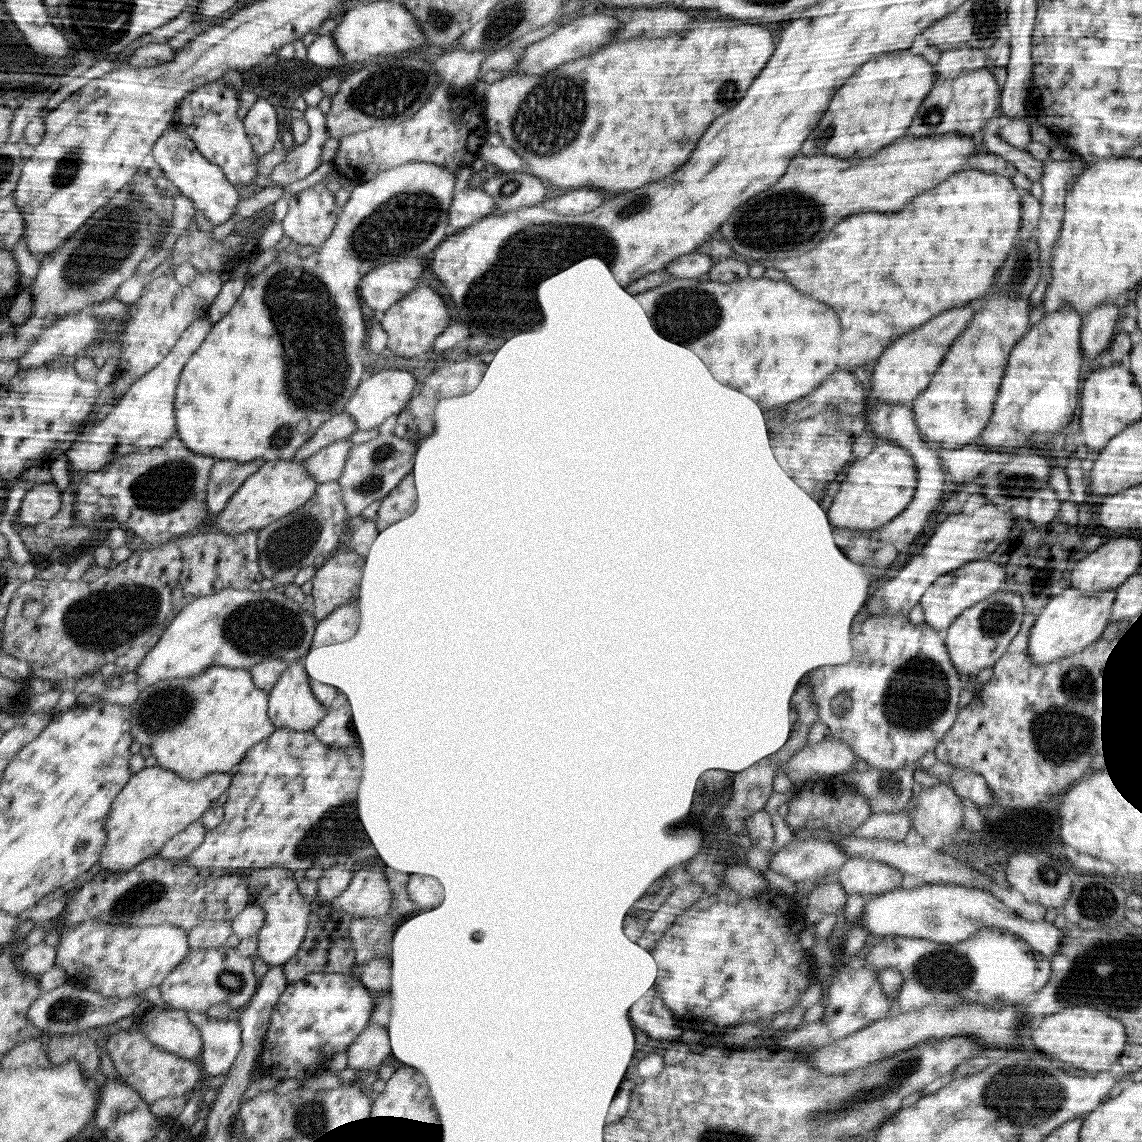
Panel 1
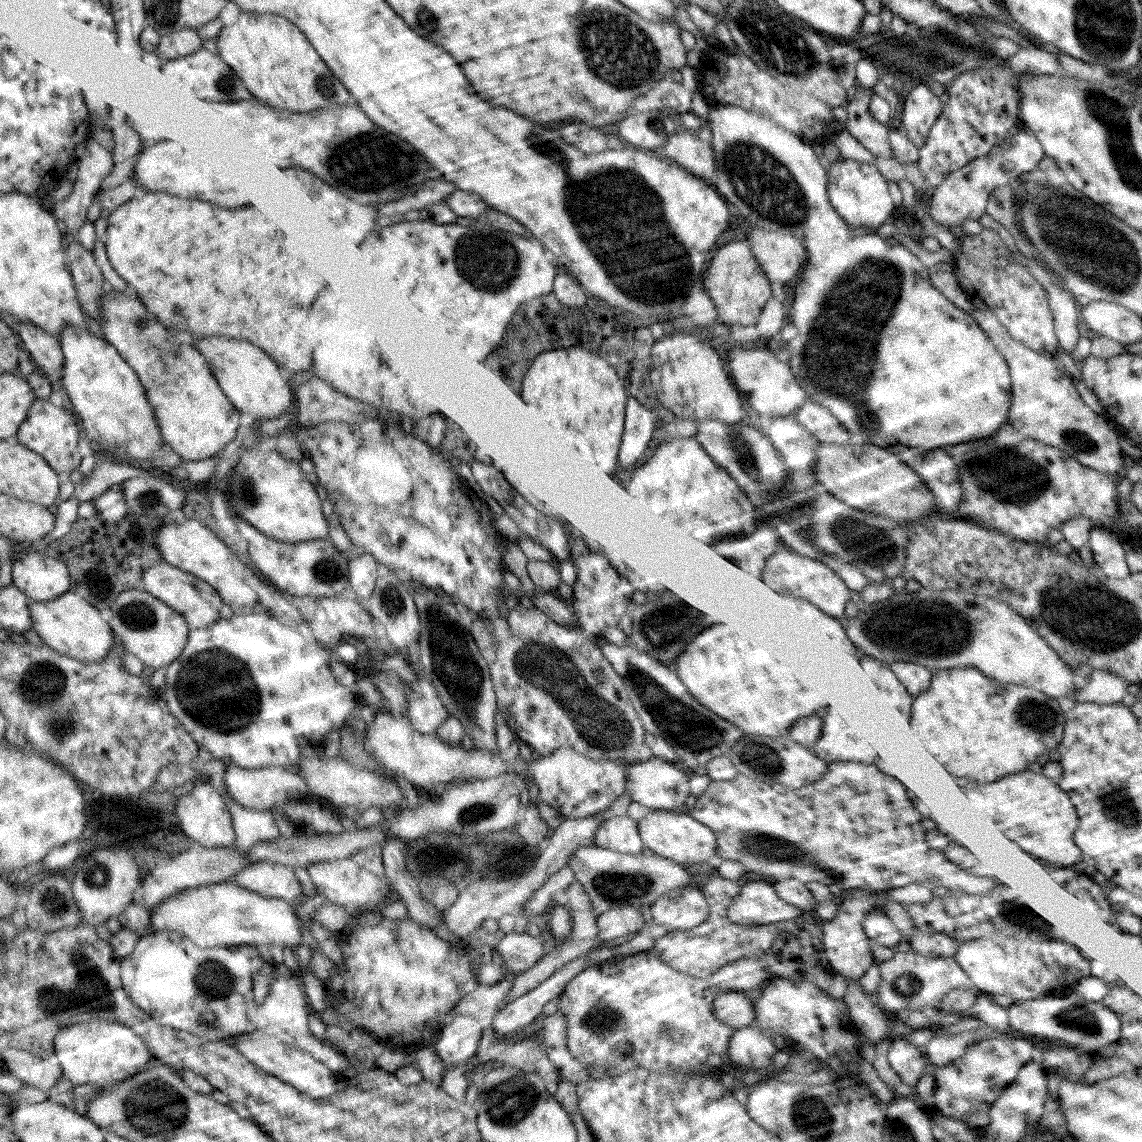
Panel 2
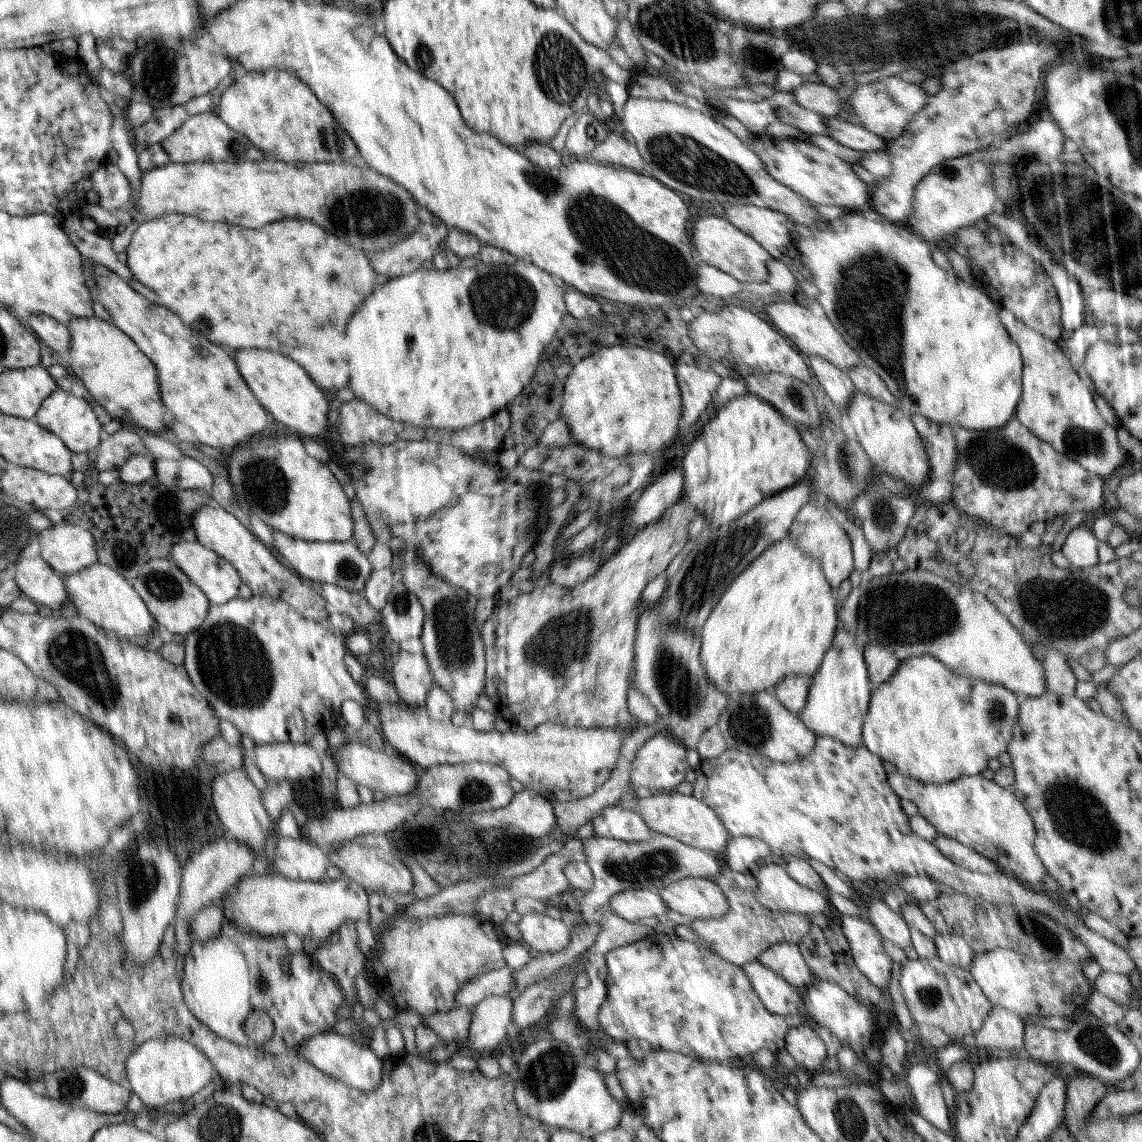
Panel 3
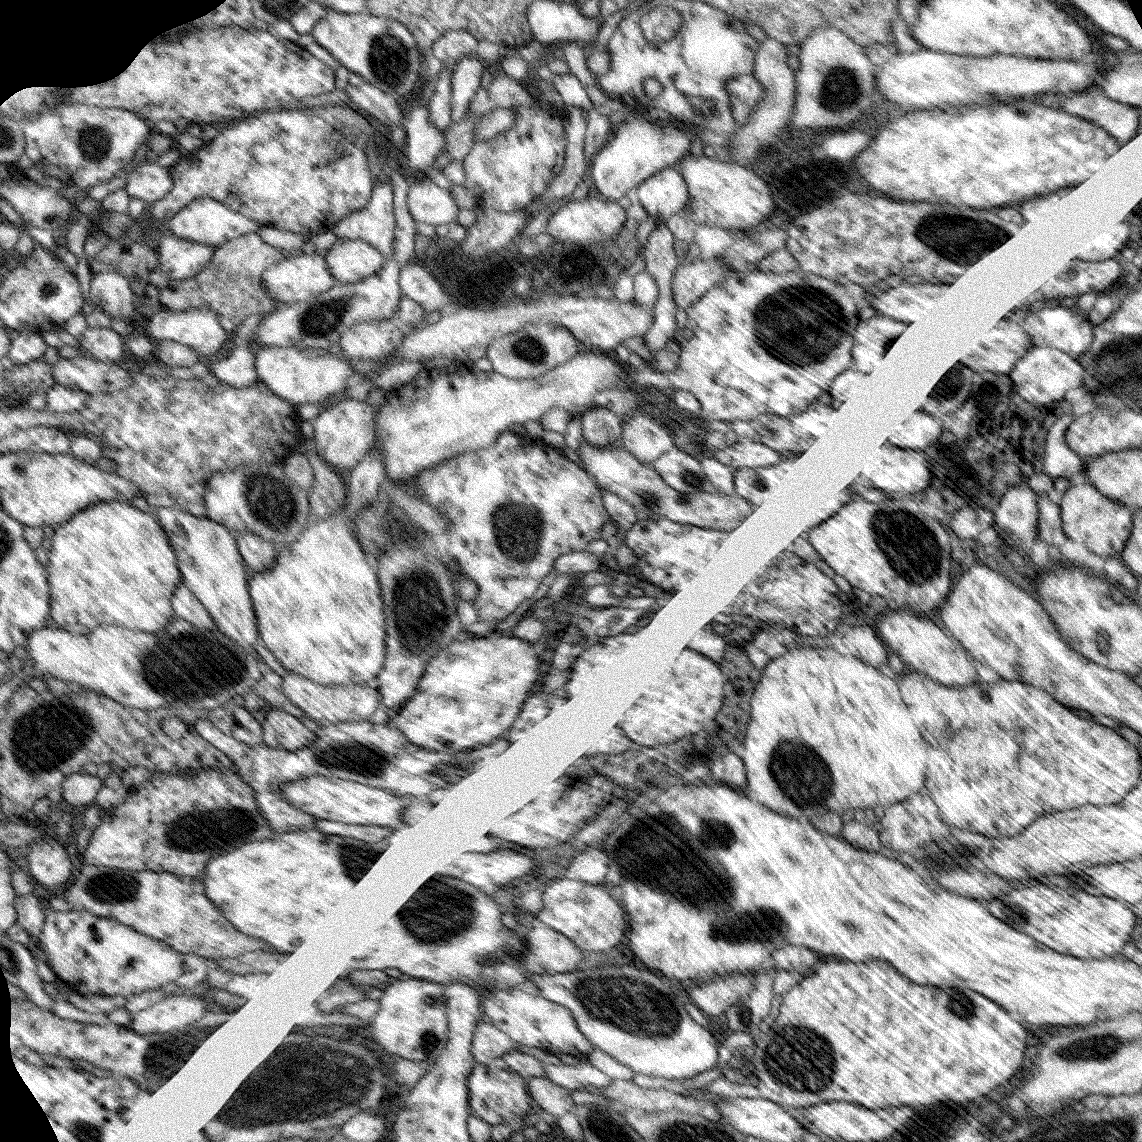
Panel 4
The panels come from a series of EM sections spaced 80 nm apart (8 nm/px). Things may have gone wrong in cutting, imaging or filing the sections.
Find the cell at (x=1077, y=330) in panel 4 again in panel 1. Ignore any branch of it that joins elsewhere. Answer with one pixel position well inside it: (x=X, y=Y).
(x=1135, y=594)

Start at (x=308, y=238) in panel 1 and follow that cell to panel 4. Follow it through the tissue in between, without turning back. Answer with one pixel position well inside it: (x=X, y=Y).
(x=532, y=1021)

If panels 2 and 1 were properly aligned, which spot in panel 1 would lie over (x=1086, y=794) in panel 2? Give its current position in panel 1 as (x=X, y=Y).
(x=104, y=788)

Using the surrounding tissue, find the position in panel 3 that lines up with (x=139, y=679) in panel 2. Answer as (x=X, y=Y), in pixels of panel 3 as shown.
(x=161, y=646)

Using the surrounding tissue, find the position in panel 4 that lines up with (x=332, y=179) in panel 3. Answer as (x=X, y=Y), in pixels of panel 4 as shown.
(x=993, y=873)

